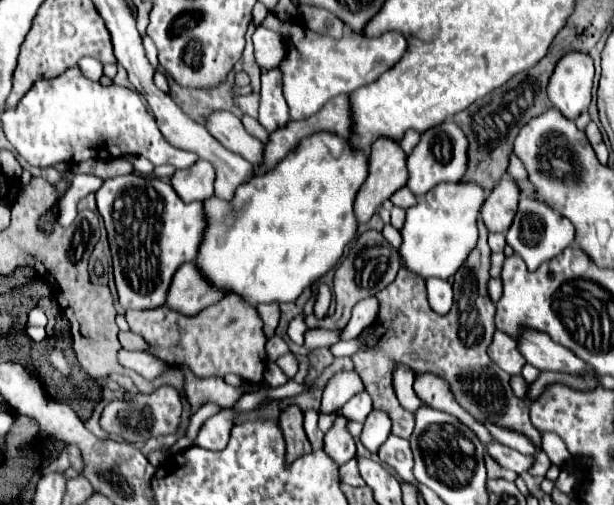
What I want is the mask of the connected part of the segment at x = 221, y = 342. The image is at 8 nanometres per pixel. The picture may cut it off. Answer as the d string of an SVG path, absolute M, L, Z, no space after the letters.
M237 293L223 297L219 303L205 307L203 311L199 311L197 315L191 315L191 317L185 317L165 305L161 305L157 309L147 309L147 311L127 311L125 317L127 317L131 331L143 335L153 345L153 349L149 353L163 359L165 363L187 365L197 377L211 377L211 375L225 377L227 373L235 373L249 383L263 381L263 371L265 371L265 363L267 363L267 355L265 355L267 337L263 335L263 323L259 319L257 311L251 305L247 305L245 301L241 301L241 295L237 295Z

